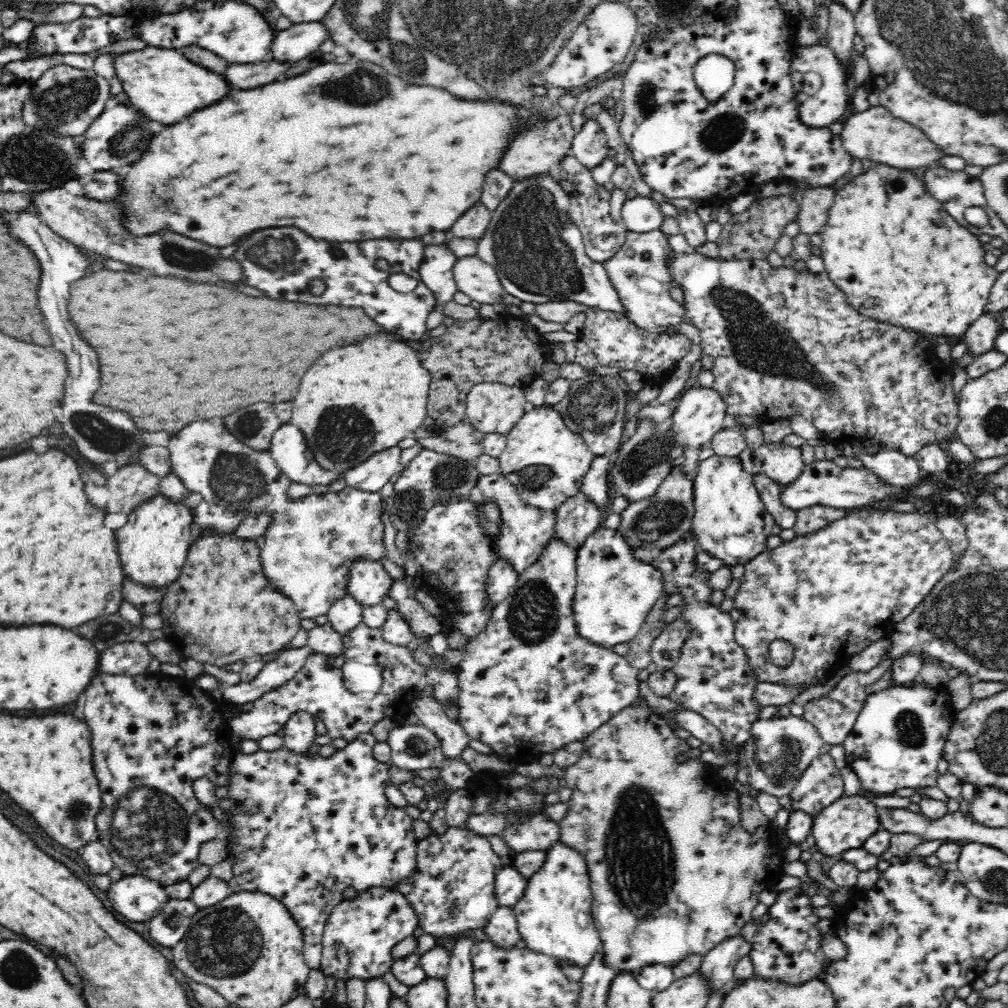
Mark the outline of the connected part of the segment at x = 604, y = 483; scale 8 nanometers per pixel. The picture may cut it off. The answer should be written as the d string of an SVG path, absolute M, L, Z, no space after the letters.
M595 456L590 470L584 475L581 491L584 497L594 503L600 512L608 512L611 506L609 470L612 465L613 458L608 456Z

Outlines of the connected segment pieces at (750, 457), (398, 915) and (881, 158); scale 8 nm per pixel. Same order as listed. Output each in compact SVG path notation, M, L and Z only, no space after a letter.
M759 419L758 427L748 427L747 429L744 429L744 427L737 428L737 426L733 426L733 424L729 425L730 427L739 430L745 436L745 441L747 442L747 447L738 456L744 472L752 474L761 472L762 474L769 476L770 479L777 482L779 485L794 482L794 480L800 476L800 472L802 472L804 468L804 462L800 457L800 449L785 445L784 443L763 446L762 430L760 427L761 422L762 420Z
M385 887L358 892L352 899L343 899L334 906L322 934L320 970L336 979L357 976L362 980L381 977L395 961L390 950L418 928L418 917L402 893Z
M882 105L870 107L865 112L855 112L843 124L840 138L843 148L853 159L868 159L902 170L929 167L945 156L944 152L938 149L938 145L930 142L928 136L920 128L912 124L904 124L904 120L896 120L892 113Z

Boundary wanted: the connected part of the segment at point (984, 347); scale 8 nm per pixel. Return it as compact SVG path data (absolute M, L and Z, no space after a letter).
M984 313L968 327L961 341L966 345L966 351L976 358L994 349L995 338L998 335L996 318Z

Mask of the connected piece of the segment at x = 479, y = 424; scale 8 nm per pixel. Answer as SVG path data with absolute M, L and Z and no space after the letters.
M484 381L475 384L470 389L467 394L465 412L469 423L476 430L484 434L500 433L506 436L516 426L520 417L526 414L529 406L525 397L525 388L512 387L511 384L499 381Z

